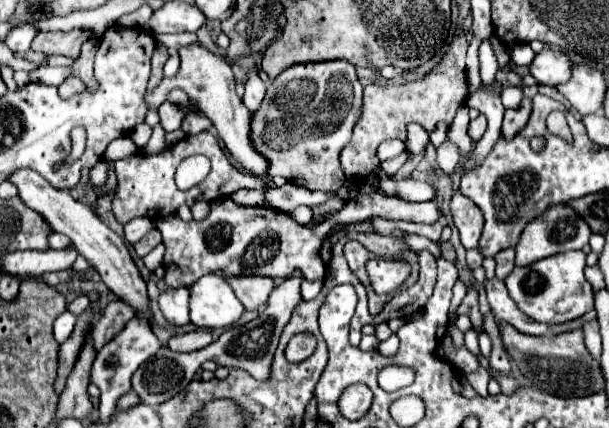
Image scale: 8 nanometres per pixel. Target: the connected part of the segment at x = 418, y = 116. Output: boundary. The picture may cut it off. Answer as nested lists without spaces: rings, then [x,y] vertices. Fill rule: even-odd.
[[[458,33],[448,51],[442,55],[440,63],[434,65],[434,69],[412,83],[406,85],[366,85],[364,87],[364,107],[362,107],[362,119],[354,127],[352,141],[348,147],[344,147],[340,159],[342,169],[348,179],[360,179],[366,173],[370,173],[374,167],[380,165],[376,159],[376,147],[388,137],[396,137],[406,141],[408,139],[408,123],[420,123],[428,133],[436,129],[440,121],[452,123],[456,109],[462,107],[468,99],[468,81],[466,81],[466,49],[468,41],[464,33]]]

